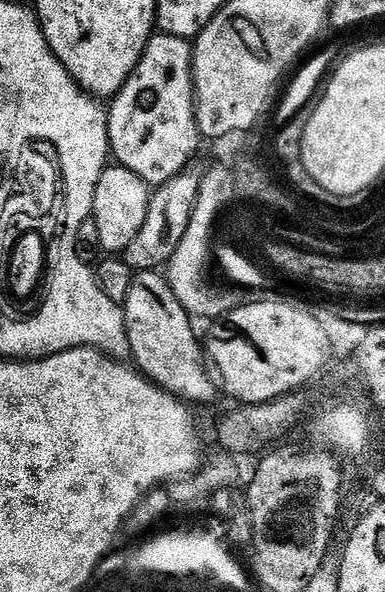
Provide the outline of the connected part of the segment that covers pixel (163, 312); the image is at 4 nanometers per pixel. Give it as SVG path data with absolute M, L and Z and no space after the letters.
M154 271L136 274L127 294L123 316L127 322L131 359L151 382L176 399L188 405L211 403L215 399L217 379L209 370L204 344L191 328L193 319L188 308L179 304L174 289L161 276L162 274Z

